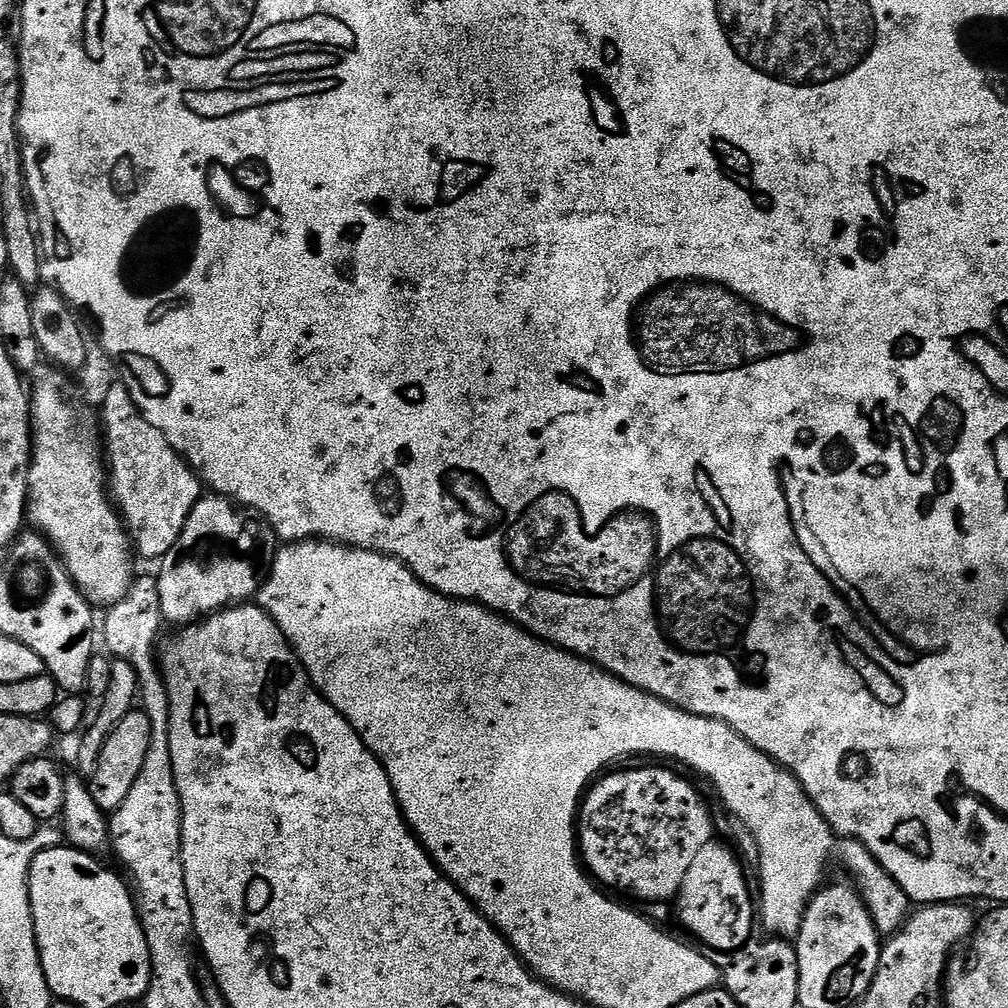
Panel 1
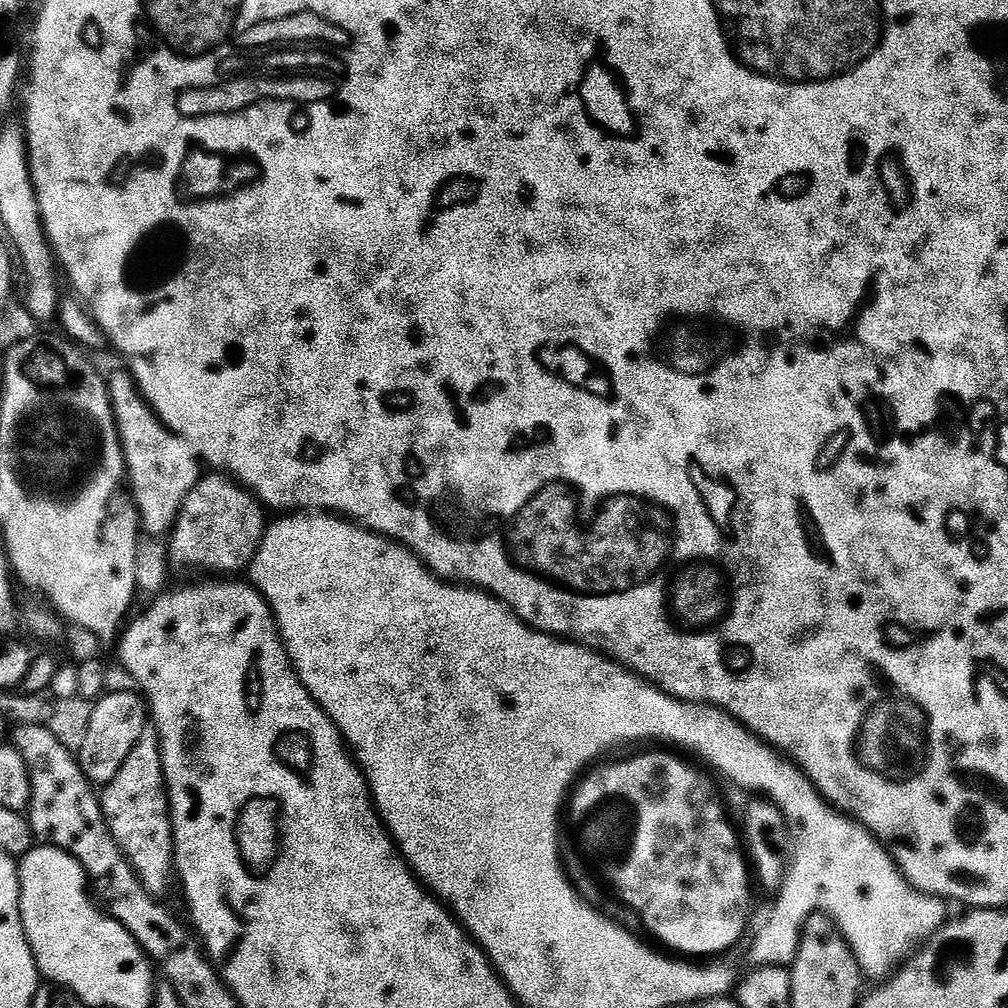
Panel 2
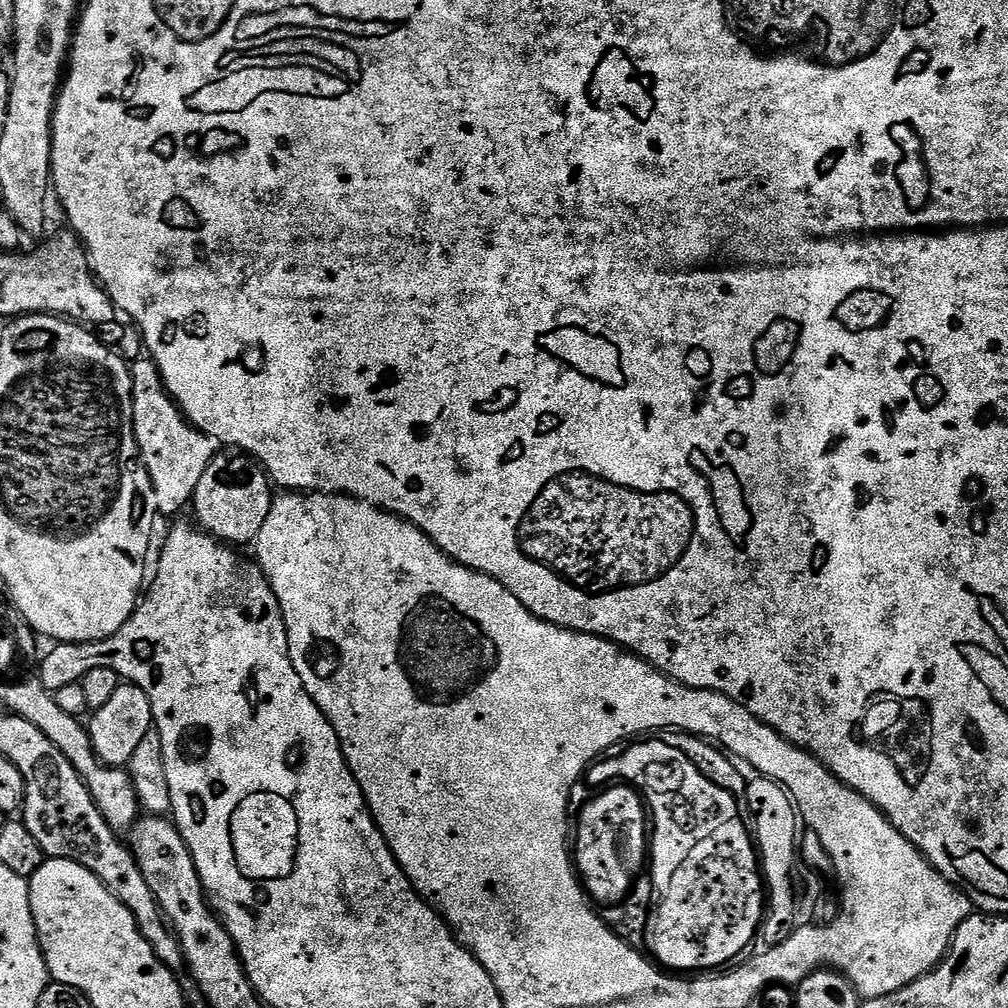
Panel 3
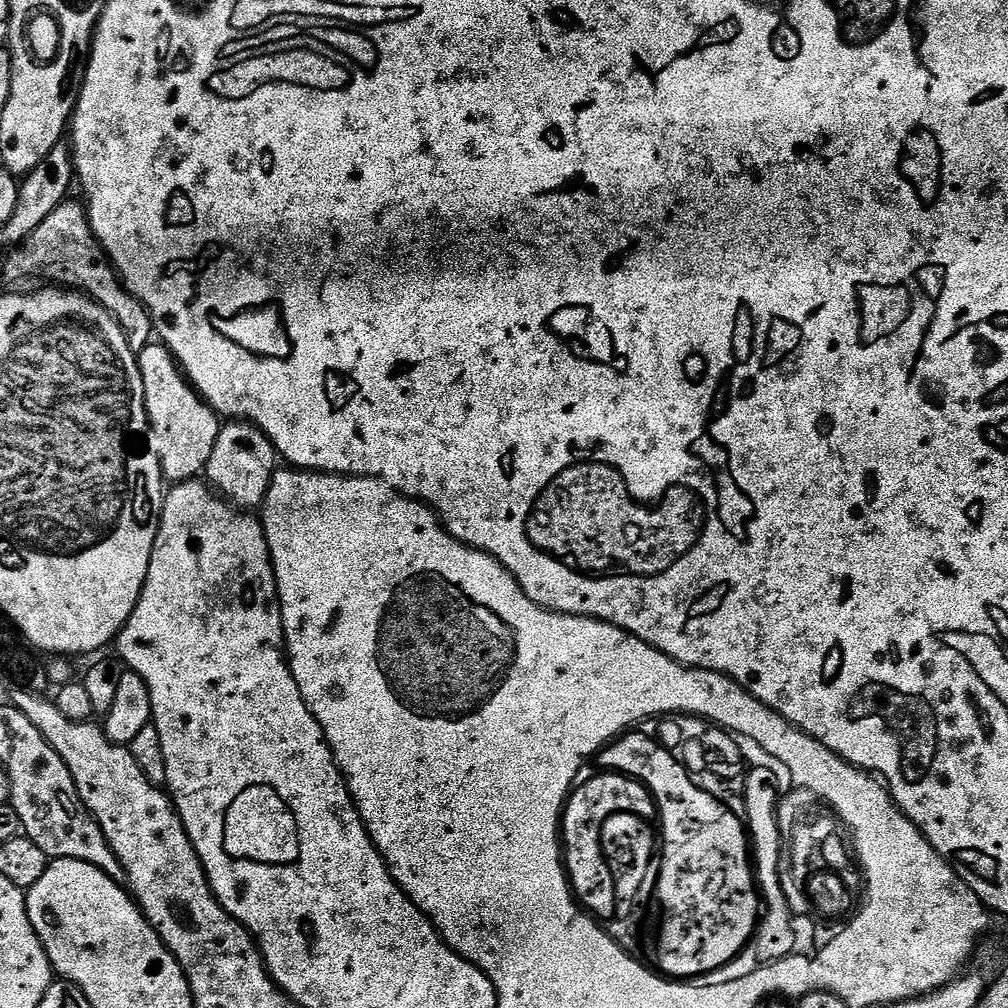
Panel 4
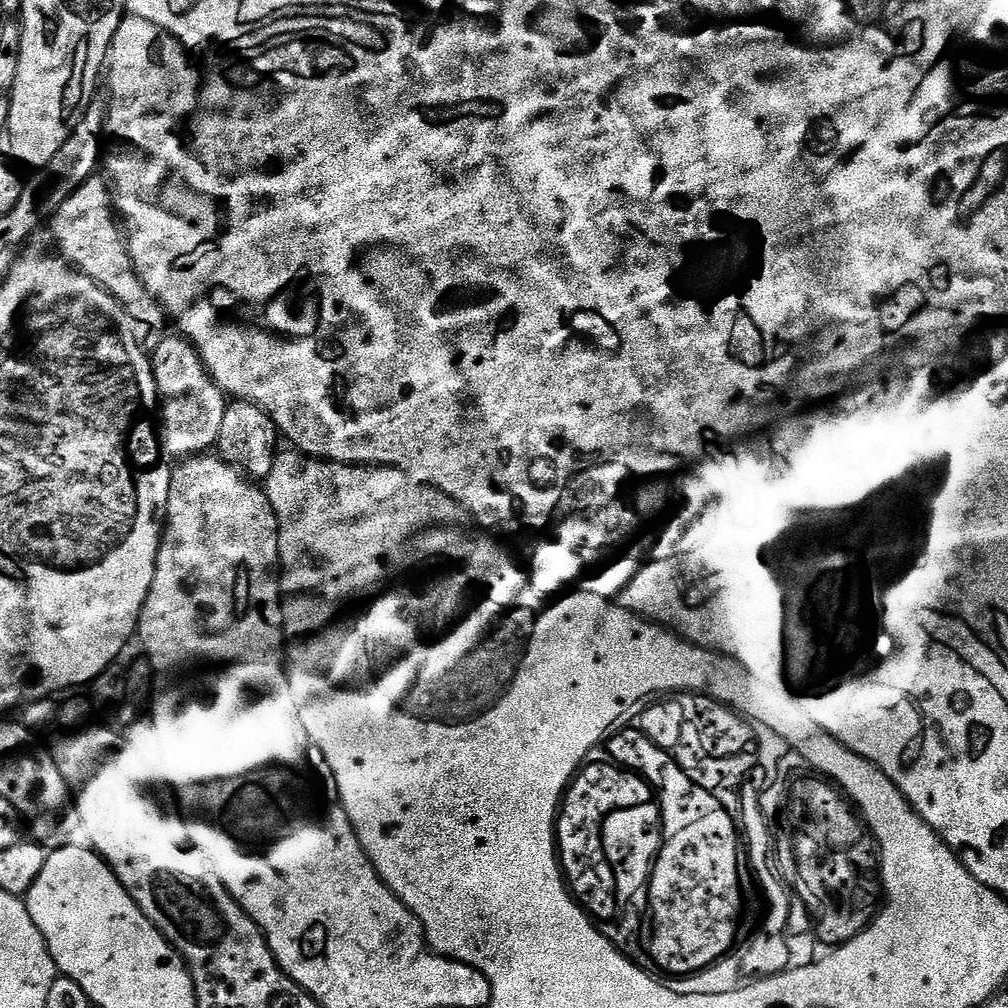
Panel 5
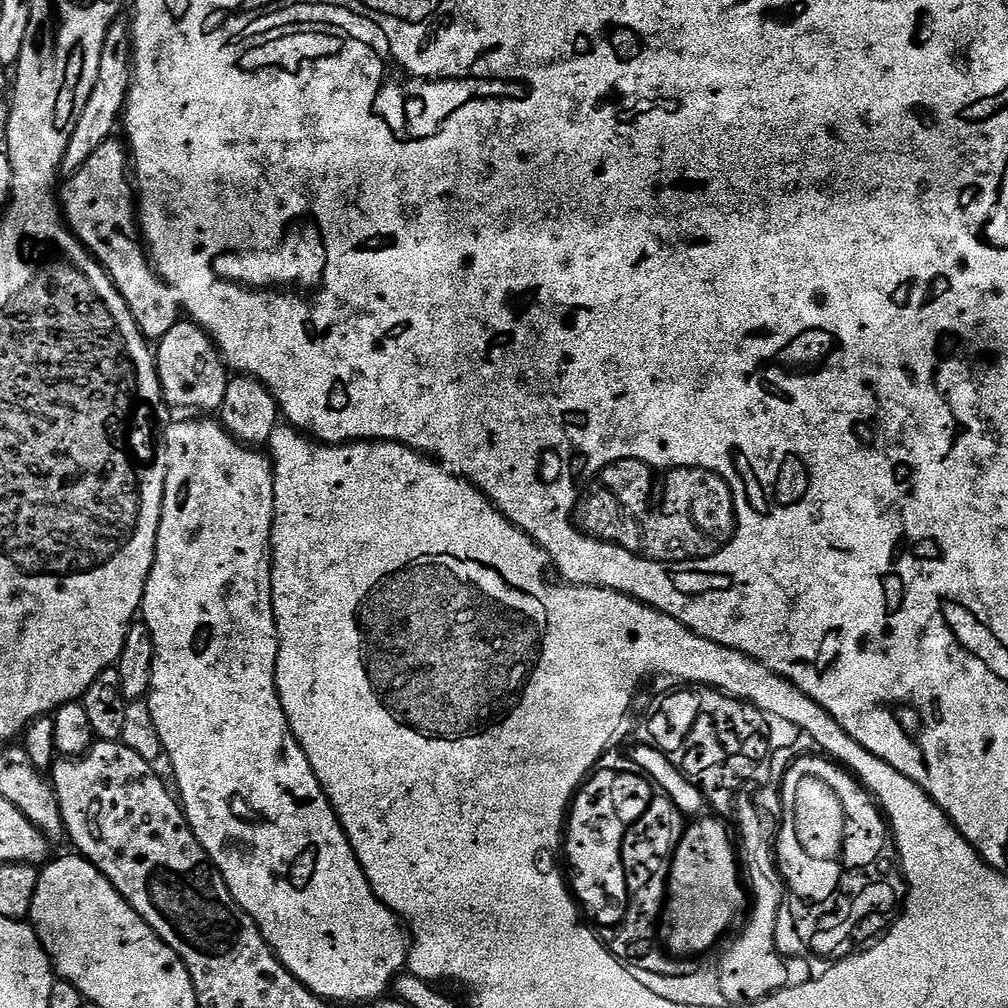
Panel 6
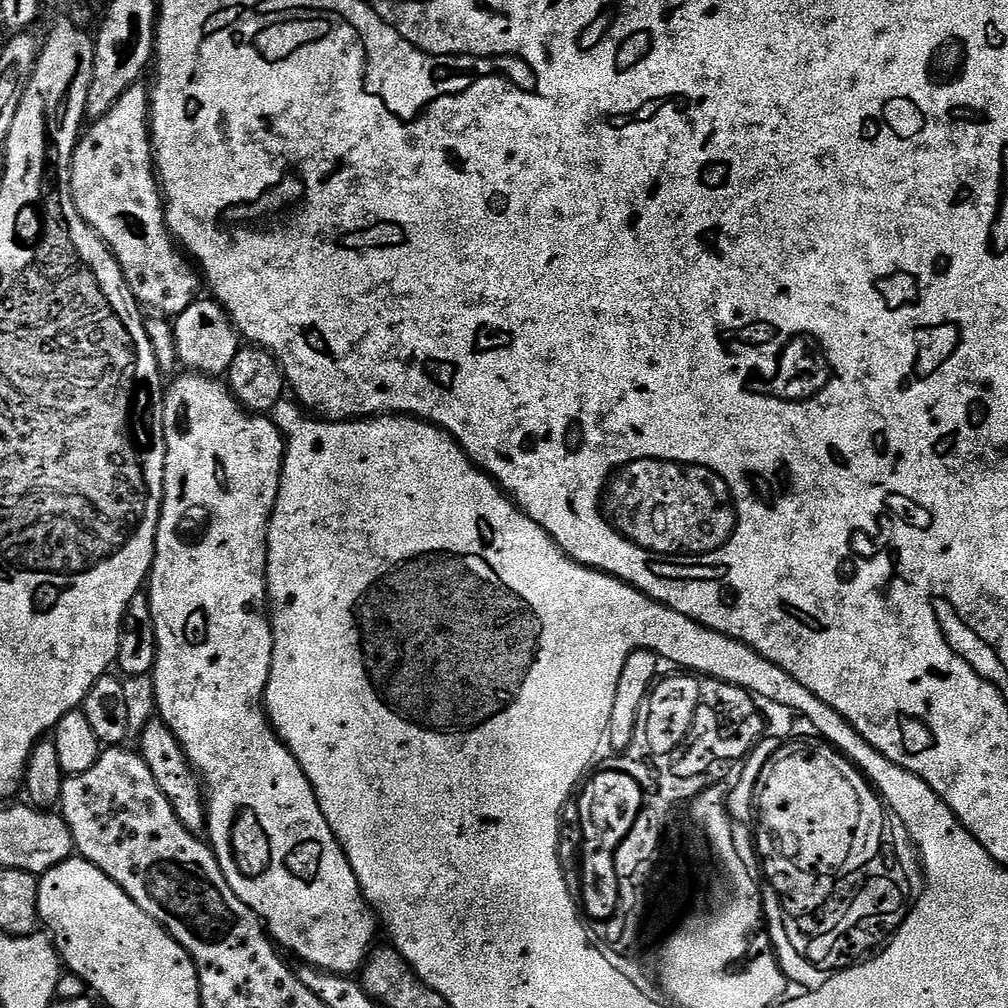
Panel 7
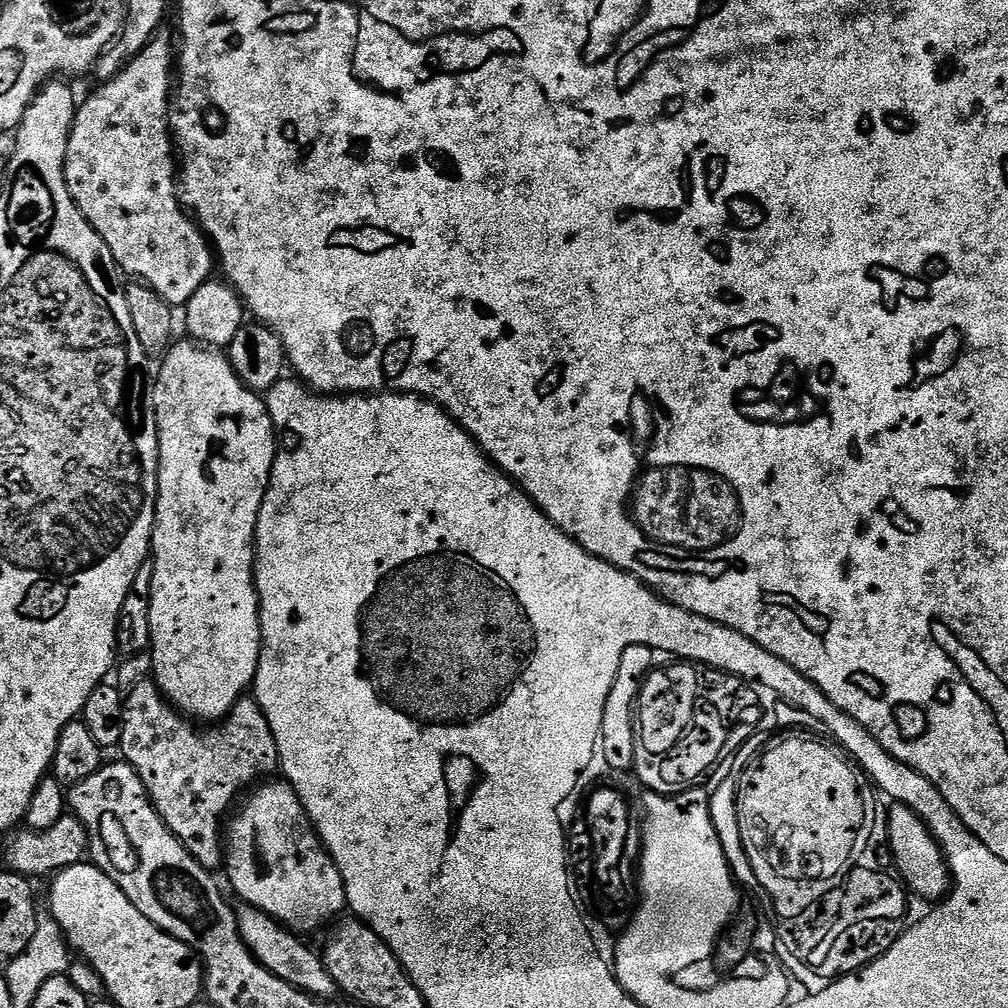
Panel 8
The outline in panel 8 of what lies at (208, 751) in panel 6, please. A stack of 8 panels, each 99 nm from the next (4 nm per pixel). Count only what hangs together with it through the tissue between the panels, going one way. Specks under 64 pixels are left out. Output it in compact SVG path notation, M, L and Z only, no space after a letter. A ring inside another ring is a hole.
M191 339L173 343L159 361L154 376L156 393L156 425L160 439L160 474L156 481L156 524L152 527L150 559L154 566L152 575L152 597L150 598L150 634L152 635L152 671L154 683L164 693L169 704L185 717L219 722L232 711L232 707L245 695L244 692L256 683L256 671L260 662L262 630L260 629L260 599L256 593L256 523L270 486L270 474L278 451L278 433L268 413L265 397L251 392L238 378L227 355L223 351L201 346ZM268 782L257 787L240 813L231 817L232 829L226 832L226 873L232 888L245 905L262 910L274 917L285 928L297 934L316 932L323 920L332 920L348 908L346 886L332 856L313 828L298 794L287 782Z

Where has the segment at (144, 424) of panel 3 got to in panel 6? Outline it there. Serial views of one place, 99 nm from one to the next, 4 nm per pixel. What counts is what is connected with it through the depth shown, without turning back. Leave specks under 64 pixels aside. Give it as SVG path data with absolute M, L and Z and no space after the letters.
M188 318L181 319L155 345L154 359L165 405L193 408L196 414L212 414L220 409L222 398L226 398L230 369L216 341L199 324Z

